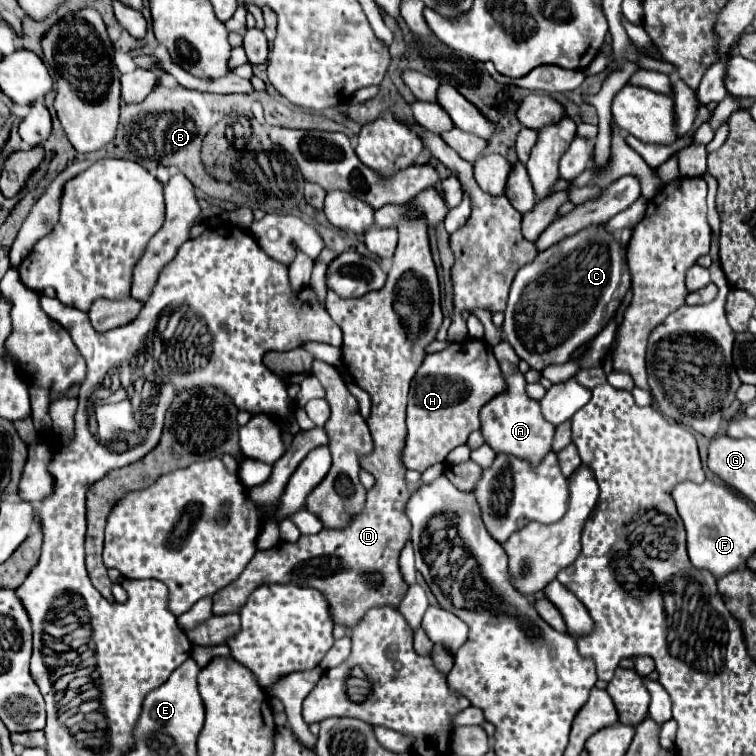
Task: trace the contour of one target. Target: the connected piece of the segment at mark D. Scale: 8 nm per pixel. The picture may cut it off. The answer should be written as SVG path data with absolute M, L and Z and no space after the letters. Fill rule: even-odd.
M407 219L397 223L397 231L399 231L399 245L391 261L387 283L381 291L371 291L369 295L357 299L343 299L335 295L327 285L327 299L325 299L327 313L343 331L343 347L341 347L343 363L349 375L353 377L353 381L363 391L367 391L373 401L371 417L367 425L371 429L375 449L371 455L361 457L361 467L375 477L375 485L371 491L367 491L365 509L359 515L355 515L345 529L323 529L317 535L301 535L297 543L279 543L273 549L257 551L257 555L249 561L245 571L233 583L229 583L229 587L223 587L221 591L217 591L217 595L213 595L213 615L227 615L229 611L239 611L245 605L247 595L257 585L295 583L301 587L321 589L331 605L333 621L353 627L361 621L365 611L373 607L383 607L383 605L397 607L409 589L397 567L399 553L409 541L409 521L405 519L405 503L409 501L409 489L405 485L407 469L401 463L401 451L405 445L405 407L407 407L409 383L425 359L425 347L431 341L435 341L435 335L443 321L443 313L439 303L437 269L429 247L427 223L423 219Z

